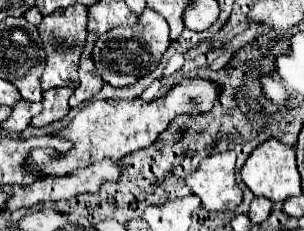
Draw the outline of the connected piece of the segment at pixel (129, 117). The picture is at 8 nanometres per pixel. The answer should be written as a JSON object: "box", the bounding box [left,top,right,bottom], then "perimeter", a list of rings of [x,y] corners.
{"box":[26,80,218,178],"perimeter":[[[182,80],[164,98],[154,100],[154,102],[142,102],[140,98],[116,100],[116,102],[114,100],[110,100],[110,102],[108,100],[92,100],[86,108],[78,110],[78,114],[74,116],[70,126],[66,126],[54,134],[56,138],[70,140],[74,144],[72,150],[68,150],[66,154],[56,154],[54,148],[30,150],[30,156],[28,156],[30,162],[26,164],[26,168],[30,172],[38,172],[38,174],[42,174],[42,178],[46,178],[46,176],[68,176],[74,170],[86,168],[104,158],[120,160],[136,150],[148,148],[160,136],[160,132],[166,130],[166,126],[170,124],[170,120],[174,116],[208,112],[212,108],[216,96],[218,96],[218,86],[214,82]]]}

